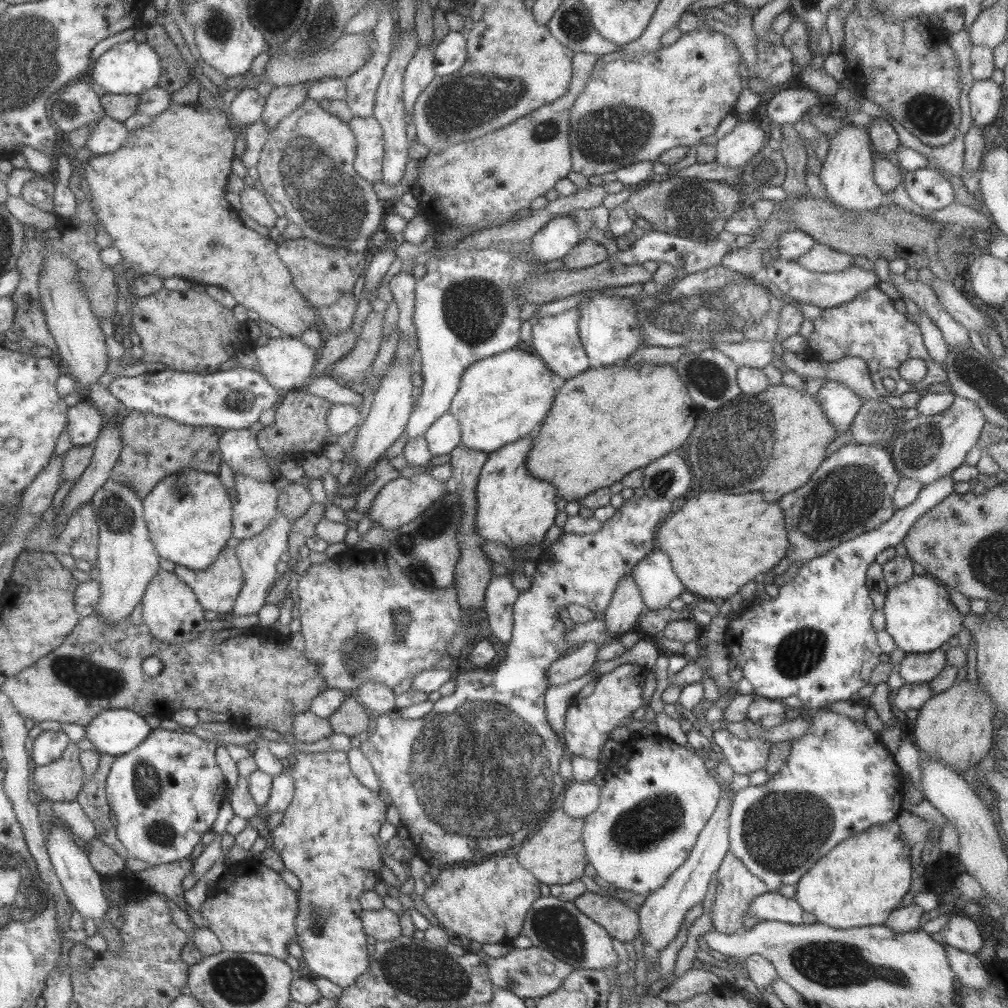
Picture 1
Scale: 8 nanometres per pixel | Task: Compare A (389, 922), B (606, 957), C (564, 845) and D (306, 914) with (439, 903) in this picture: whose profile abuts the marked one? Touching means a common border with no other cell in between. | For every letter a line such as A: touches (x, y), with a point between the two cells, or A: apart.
A: apart
B: touches (525, 912)
C: touches (526, 870)
D: apart

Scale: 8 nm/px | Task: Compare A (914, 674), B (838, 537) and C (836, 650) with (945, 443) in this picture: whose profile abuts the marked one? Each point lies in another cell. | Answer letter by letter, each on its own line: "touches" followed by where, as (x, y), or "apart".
A: apart
B: touches (893, 463)
C: touches (934, 480)

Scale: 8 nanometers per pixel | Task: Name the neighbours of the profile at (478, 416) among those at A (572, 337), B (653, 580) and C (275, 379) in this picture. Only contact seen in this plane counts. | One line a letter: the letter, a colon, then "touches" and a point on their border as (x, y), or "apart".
A: touches (540, 359)
B: apart
C: apart

